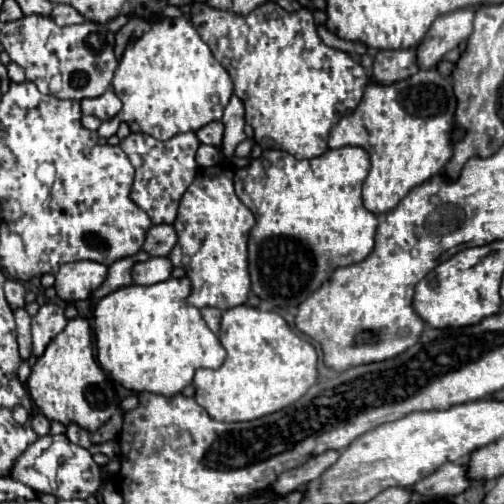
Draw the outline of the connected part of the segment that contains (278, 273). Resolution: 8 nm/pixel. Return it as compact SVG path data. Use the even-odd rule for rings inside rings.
M344 146L338 150L328 150L326 154L312 158L310 160L296 160L292 154L284 152L284 150L264 150L260 158L252 160L250 166L240 168L234 172L234 188L236 188L236 196L252 210L252 214L256 216L256 224L250 232L250 240L248 240L248 262L250 262L250 280L252 280L252 292L270 302L276 308L296 308L302 300L306 300L306 296L310 296L310 292L316 292L328 278L330 274L338 268L338 266L350 266L356 262L362 262L374 248L374 236L376 236L376 226L378 226L378 218L376 214L368 212L362 204L362 184L368 176L370 170L370 156L364 148L360 146Z

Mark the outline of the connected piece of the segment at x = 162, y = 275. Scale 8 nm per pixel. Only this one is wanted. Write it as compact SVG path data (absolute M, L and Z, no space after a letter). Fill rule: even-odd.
M150 258L146 262L138 262L132 270L134 284L158 284L168 280L172 274L172 264L168 258Z

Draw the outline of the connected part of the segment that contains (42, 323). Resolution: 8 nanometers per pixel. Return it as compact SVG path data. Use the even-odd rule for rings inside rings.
M44 304L38 314L32 318L32 352L34 356L42 356L50 340L60 334L66 326L64 310L56 304Z

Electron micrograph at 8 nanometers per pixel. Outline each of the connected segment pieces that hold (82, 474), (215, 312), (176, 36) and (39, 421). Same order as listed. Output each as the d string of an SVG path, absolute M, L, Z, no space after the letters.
M76 446L74 458L70 458L70 466L58 476L58 490L54 496L58 498L82 498L96 494L102 486L102 468L92 460L92 454L84 448Z
M202 308L200 312L202 312L202 318L206 320L208 328L210 328L214 334L218 334L218 330L220 330L220 316L222 316L222 312L220 312L218 308Z
M184 16L164 18L162 22L152 24L138 40L132 40L116 68L112 86L124 106L118 118L102 122L98 128L98 136L102 138L116 134L120 120L156 140L170 140L182 132L196 132L202 126L220 120L234 94L228 72L218 64L196 28Z
M36 414L36 416L32 416L32 428L38 436L46 436L50 432L50 420L42 414Z

